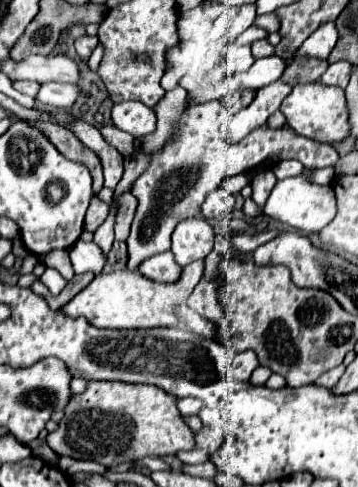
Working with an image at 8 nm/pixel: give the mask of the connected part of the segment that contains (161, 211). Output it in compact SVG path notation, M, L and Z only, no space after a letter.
M245 90L215 102L199 104L189 112L183 112L183 116L175 122L175 130L179 130L179 140L171 146L163 146L161 150L157 150L153 154L151 166L135 180L131 188L131 194L135 194L139 200L139 208L131 226L131 234L127 238L129 270L137 270L139 264L149 256L161 254L171 248L171 234L179 220L199 214L205 196L211 190L219 188L219 178L225 180L229 176L253 170L267 158L297 158L306 168L325 168L337 164L339 154L335 146L297 136L289 128L269 130L267 126L261 126L239 144L227 144L223 130L223 124L227 122L223 120L231 118L241 108L247 108L251 104L251 96L255 96L255 90Z

